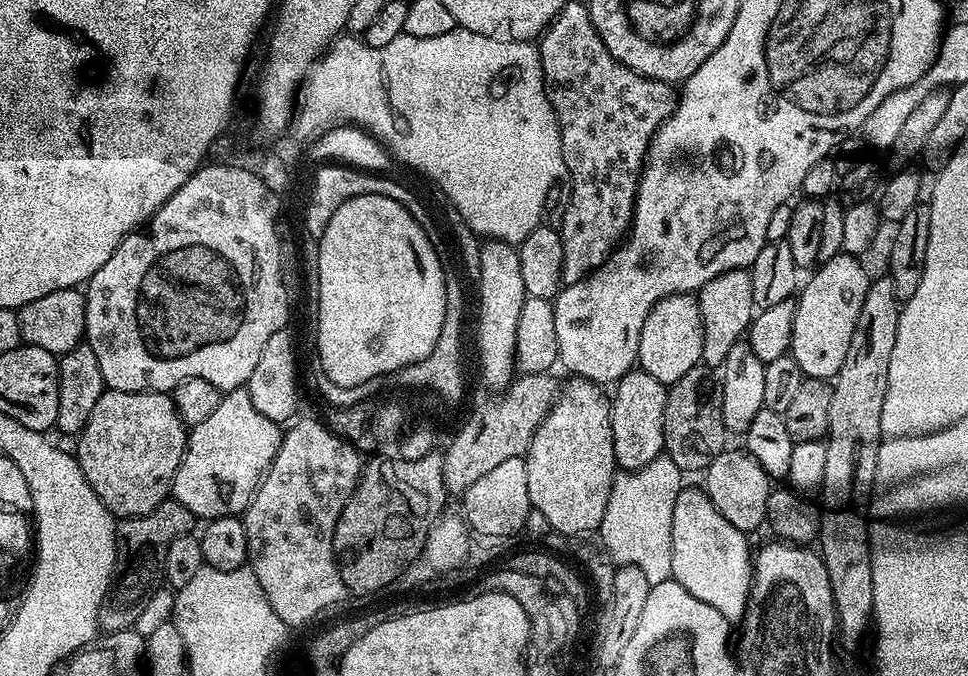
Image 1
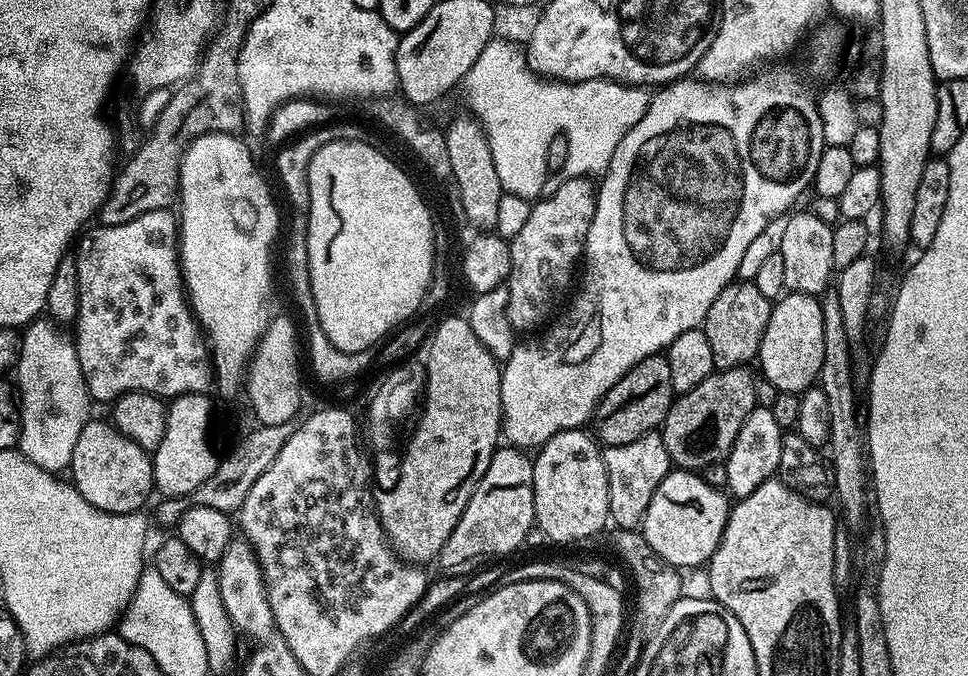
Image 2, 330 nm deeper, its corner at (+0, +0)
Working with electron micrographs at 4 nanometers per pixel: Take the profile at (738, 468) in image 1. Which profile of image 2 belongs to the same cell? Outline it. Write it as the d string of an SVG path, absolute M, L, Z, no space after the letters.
M670 470L654 490L644 515L642 531L654 551L677 570L707 565L728 525L730 500L721 489L710 486L692 470Z

